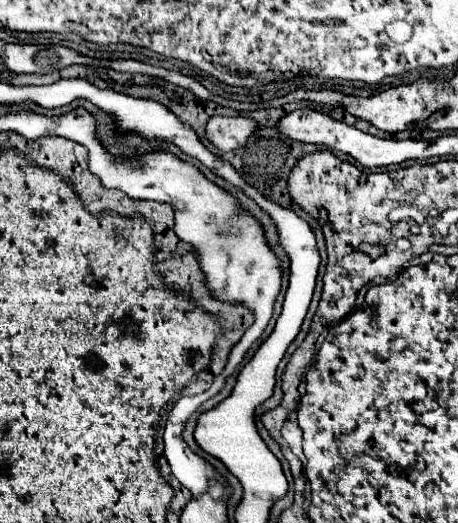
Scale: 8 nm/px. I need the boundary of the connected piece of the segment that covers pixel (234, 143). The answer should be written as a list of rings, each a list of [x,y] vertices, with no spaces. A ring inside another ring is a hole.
[[[215,115],[207,123],[207,137],[221,151],[233,151],[251,137],[253,129],[255,129],[255,121],[251,121],[247,117]]]

